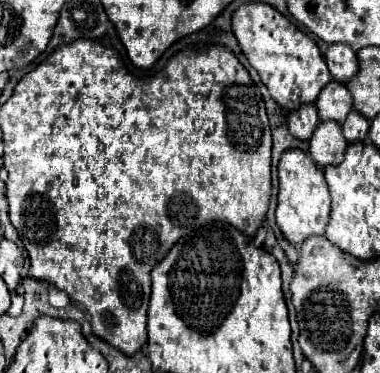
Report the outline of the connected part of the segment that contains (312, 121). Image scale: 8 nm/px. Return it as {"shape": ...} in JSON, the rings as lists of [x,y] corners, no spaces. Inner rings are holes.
{"shape":[[[304,103],[298,109],[290,111],[290,115],[288,115],[288,129],[290,129],[290,133],[294,137],[302,139],[302,141],[312,137],[316,125],[318,125],[318,111],[316,111],[314,103],[310,103],[310,105]]]}

